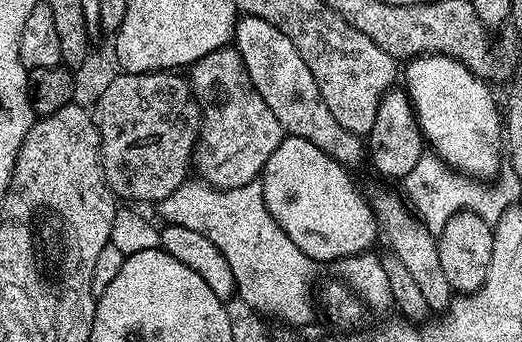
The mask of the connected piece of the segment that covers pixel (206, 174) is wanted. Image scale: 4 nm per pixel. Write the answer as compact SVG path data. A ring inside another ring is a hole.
M227 45L200 57L188 71L190 90L202 106L202 127L194 144L193 170L197 178L212 187L236 189L255 182L262 167L276 153L276 145L284 137L280 121L272 109L264 105L264 97L256 93L248 69L233 45Z

